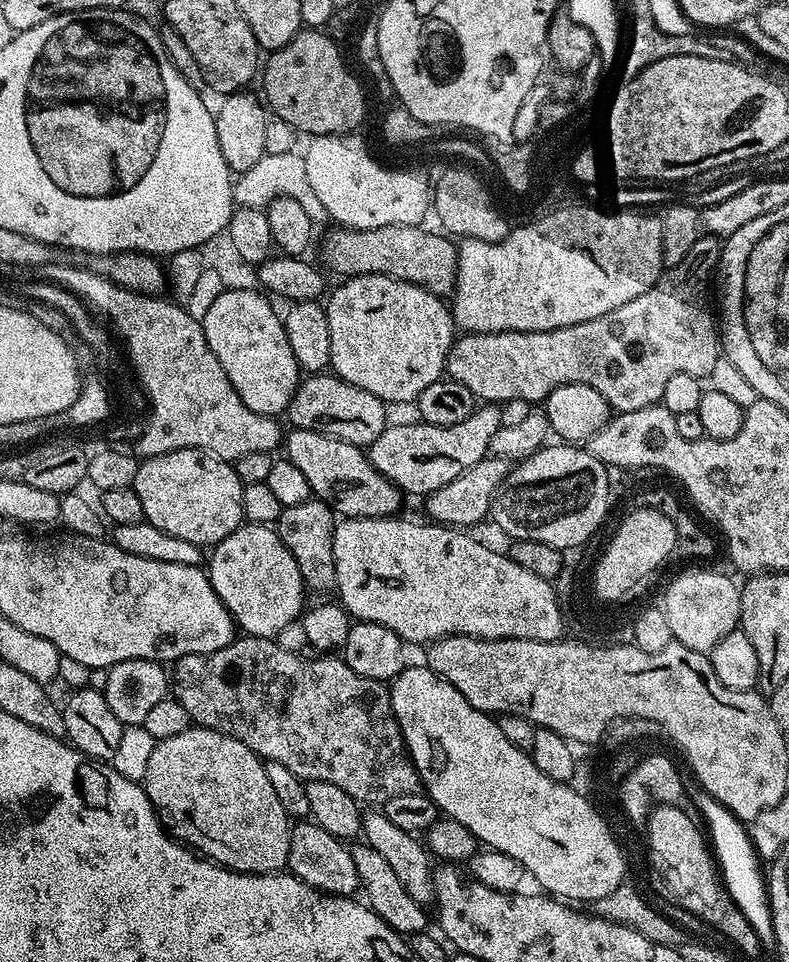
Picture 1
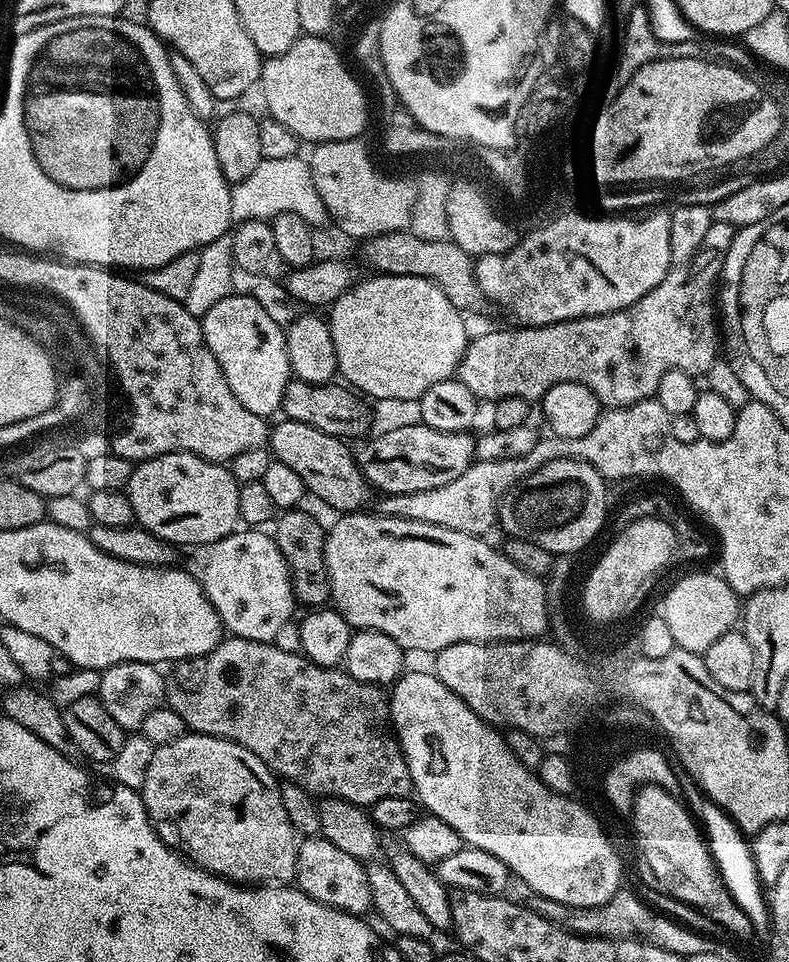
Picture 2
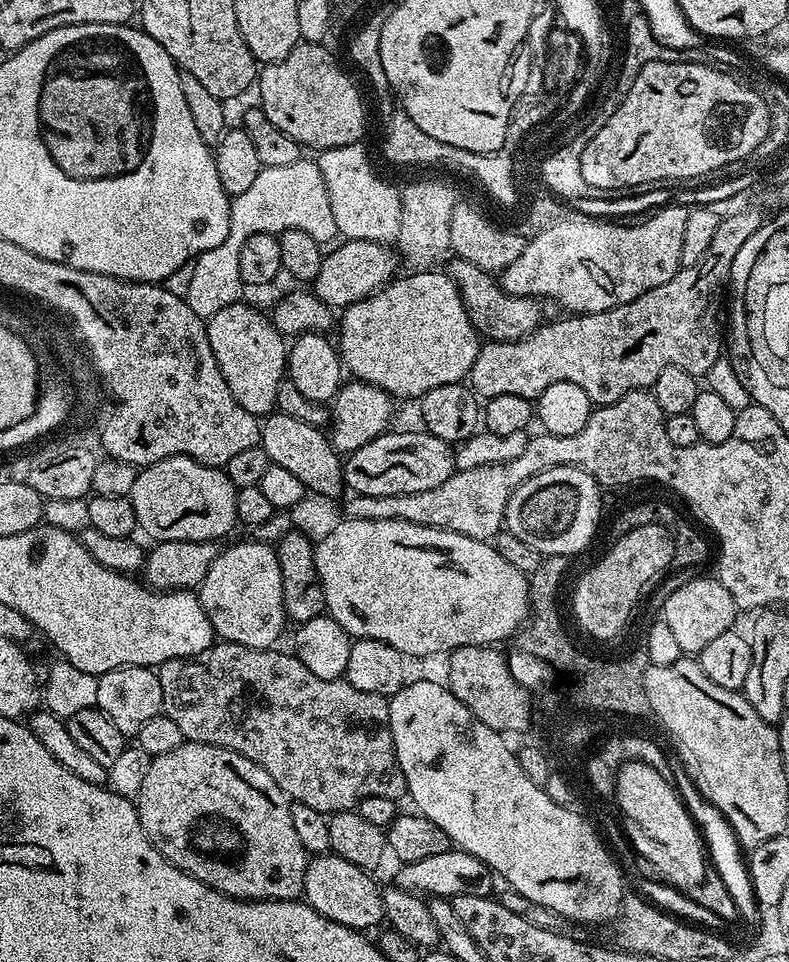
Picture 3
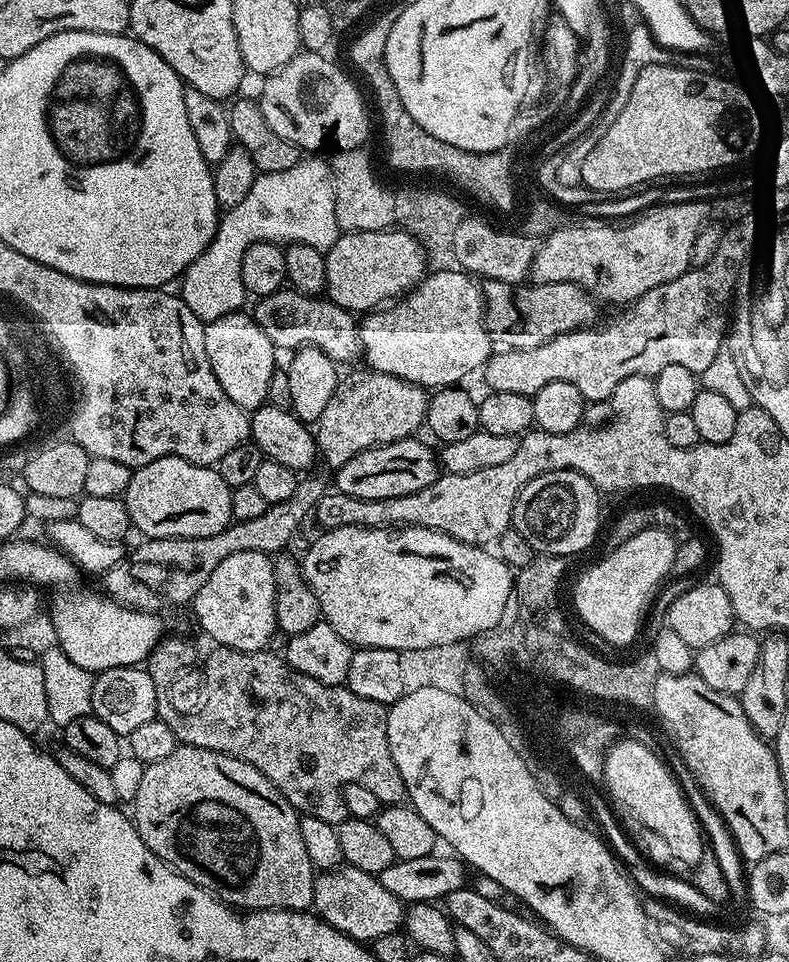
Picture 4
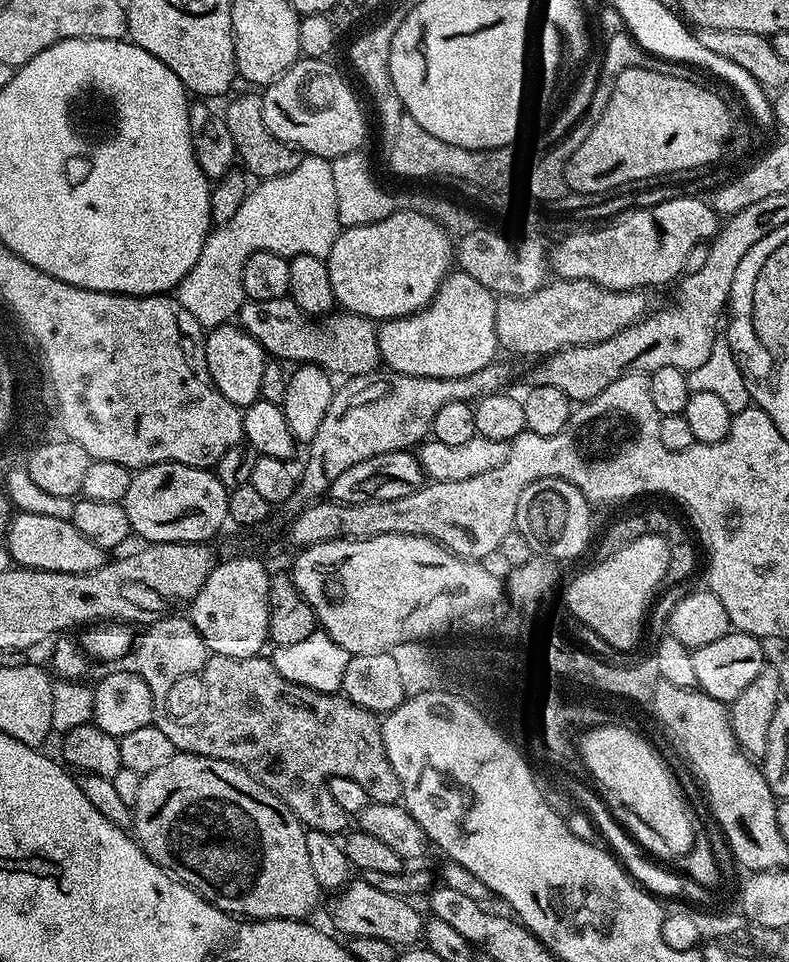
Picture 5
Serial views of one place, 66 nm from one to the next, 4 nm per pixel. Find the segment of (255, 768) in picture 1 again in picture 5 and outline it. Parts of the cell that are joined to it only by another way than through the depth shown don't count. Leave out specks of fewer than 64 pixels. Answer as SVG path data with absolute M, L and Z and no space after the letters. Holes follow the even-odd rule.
M177 752L170 762L158 766L158 770L150 770L140 778L138 786L138 798L132 805L132 828L134 829L134 839L143 848L159 868L165 868L171 872L176 879L194 889L209 904L215 908L221 908L237 918L247 918L250 920L304 920L316 908L322 896L322 889L318 886L318 878L314 878L314 869L310 867L310 857L306 851L306 828L300 820L290 810L286 802L280 797L276 797L262 782L258 782L246 770L242 770L234 762L222 762L218 758L206 758L198 754L189 752Z

